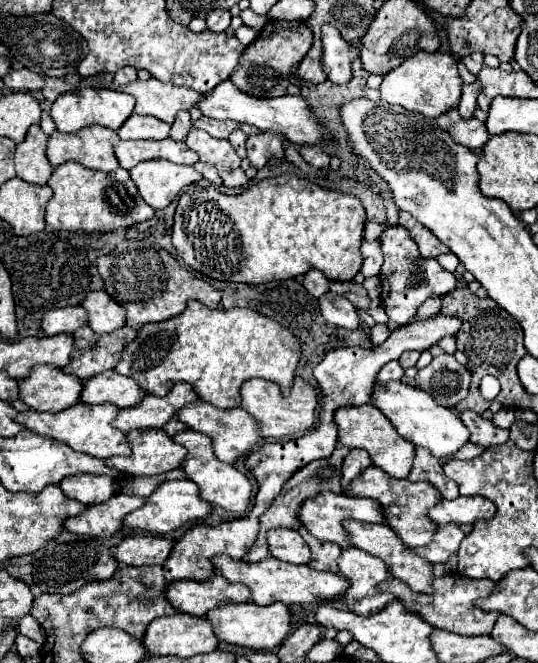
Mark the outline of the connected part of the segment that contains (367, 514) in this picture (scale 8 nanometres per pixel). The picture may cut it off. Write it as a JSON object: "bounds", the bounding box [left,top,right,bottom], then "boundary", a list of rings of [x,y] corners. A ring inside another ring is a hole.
{"bounds":[300,493,386,551],"boundary":[[[320,493],[312,499],[308,499],[308,503],[304,503],[304,507],[300,509],[300,521],[302,525],[308,527],[308,531],[318,537],[320,541],[330,541],[330,543],[336,543],[340,545],[342,551],[350,549],[352,543],[350,543],[350,535],[344,527],[344,521],[348,519],[358,519],[358,521],[364,521],[364,523],[386,523],[386,515],[384,515],[384,509],[378,501],[374,499],[368,499],[368,497],[350,497],[346,493],[340,493],[340,495],[334,495],[334,493]]]}

